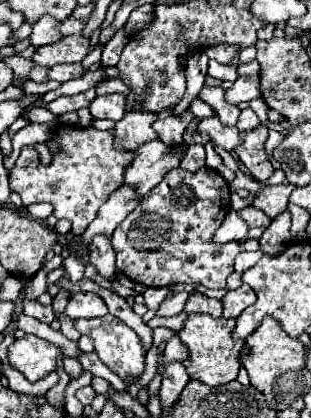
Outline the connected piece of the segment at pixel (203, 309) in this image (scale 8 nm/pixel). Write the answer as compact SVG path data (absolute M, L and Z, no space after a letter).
M191 294L187 304L185 304L185 312L187 314L211 314L215 318L221 316L223 312L223 304L221 300L215 300L215 298L209 298L205 294Z

